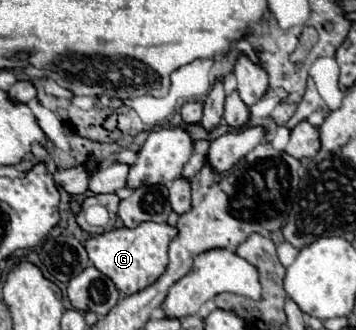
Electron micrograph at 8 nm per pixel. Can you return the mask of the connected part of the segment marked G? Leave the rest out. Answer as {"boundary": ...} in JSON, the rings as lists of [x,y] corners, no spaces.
{"boundary":[[[139,223],[139,227],[127,229],[119,227],[113,231],[107,231],[103,235],[91,235],[85,241],[85,249],[89,253],[89,259],[93,265],[113,279],[119,291],[123,293],[137,293],[151,283],[155,283],[165,267],[167,267],[167,247],[175,239],[177,227],[171,227],[167,223]]]}

